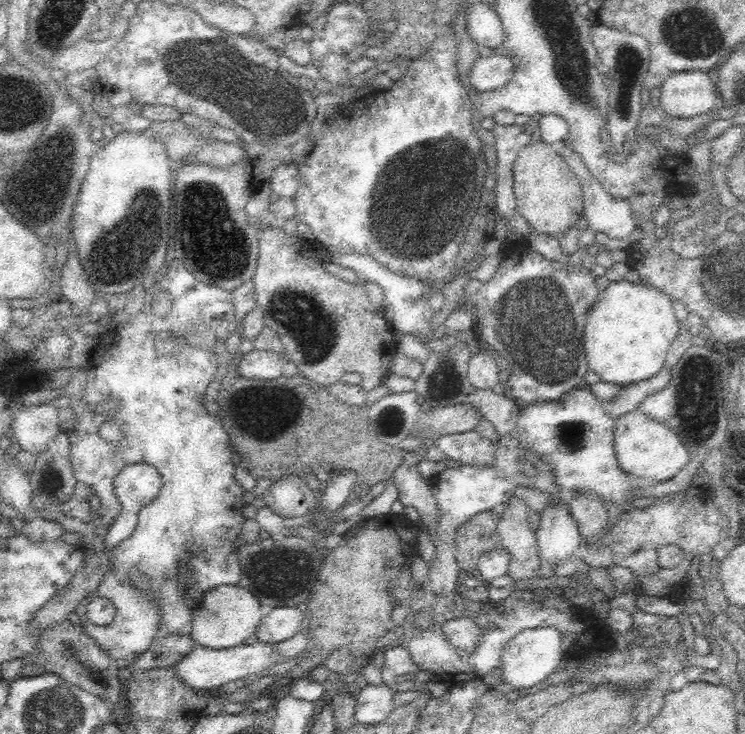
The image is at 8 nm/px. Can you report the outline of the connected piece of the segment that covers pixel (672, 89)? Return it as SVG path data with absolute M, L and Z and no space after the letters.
M686 70L672 73L662 84L660 109L673 118L693 118L700 114L715 114L719 92L712 73Z

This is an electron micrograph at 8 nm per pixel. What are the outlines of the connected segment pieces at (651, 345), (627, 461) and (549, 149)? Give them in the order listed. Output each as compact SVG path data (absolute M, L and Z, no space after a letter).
M626 278L612 281L600 292L596 304L588 312L584 330L587 367L600 377L600 381L614 386L630 385L652 378L664 368L668 346L679 333L680 325L672 301L655 286L632 283Z
M639 408L615 418L613 433L617 465L636 484L670 480L690 461L690 451L683 446L678 435L663 422L648 418Z
M544 142L528 144L516 160L513 176L516 209L532 232L558 239L575 228L576 222L583 216L582 185L568 163L558 154L557 147Z

